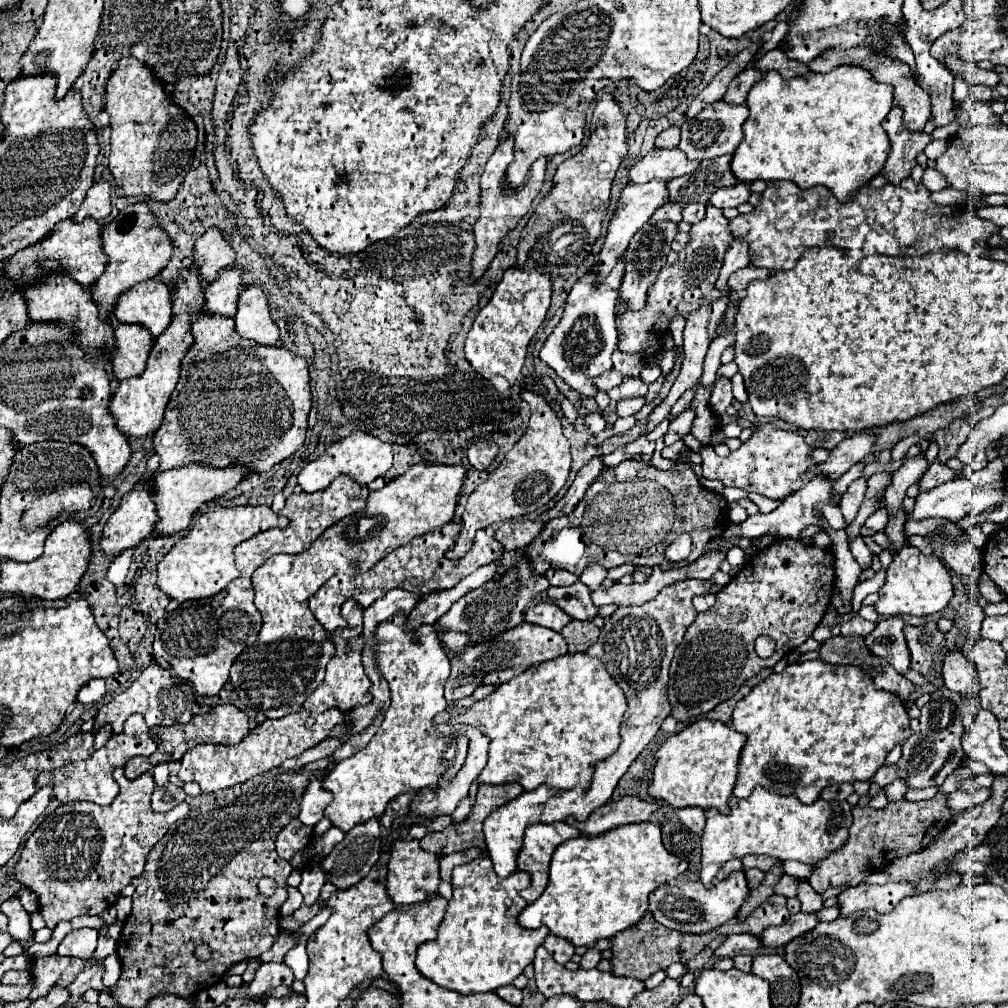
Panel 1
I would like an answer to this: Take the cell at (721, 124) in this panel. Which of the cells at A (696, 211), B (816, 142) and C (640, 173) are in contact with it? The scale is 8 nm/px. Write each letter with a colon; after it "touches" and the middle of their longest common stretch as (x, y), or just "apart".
A: apart
B: touches (742, 127)
C: touches (687, 155)

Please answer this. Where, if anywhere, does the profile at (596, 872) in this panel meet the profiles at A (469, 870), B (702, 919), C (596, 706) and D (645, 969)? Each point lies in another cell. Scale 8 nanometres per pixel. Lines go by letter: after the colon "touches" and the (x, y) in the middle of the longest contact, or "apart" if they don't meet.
A: touches (530, 928)
B: touches (654, 891)
C: apart
D: touches (628, 927)

